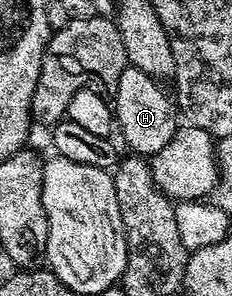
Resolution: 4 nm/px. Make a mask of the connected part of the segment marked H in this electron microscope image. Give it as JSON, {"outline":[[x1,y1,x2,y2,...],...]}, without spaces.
{"outline":[[127,65,126,70,120,72,120,80,112,92,113,121,117,133,122,133,123,140,138,156,160,152,160,148,172,140,180,125,175,99,169,93,166,95,158,86,161,86,159,79,148,76,140,68]]}

